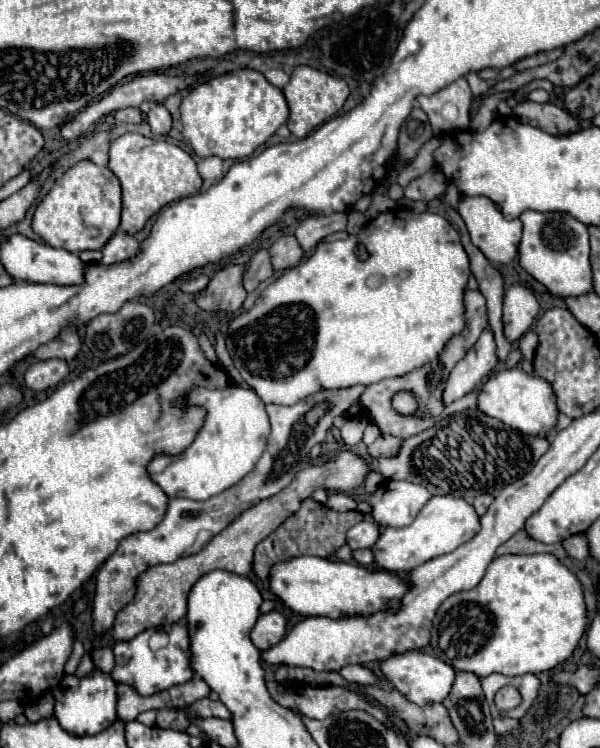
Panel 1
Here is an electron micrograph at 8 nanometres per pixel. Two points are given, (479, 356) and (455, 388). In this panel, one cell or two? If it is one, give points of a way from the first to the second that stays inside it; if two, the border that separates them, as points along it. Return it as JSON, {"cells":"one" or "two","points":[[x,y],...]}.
{"cells":"one","points":[[478,371]]}

